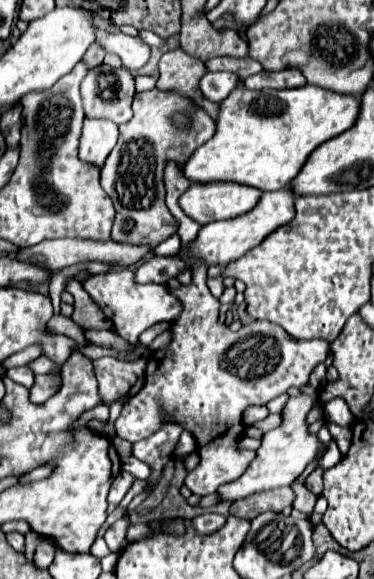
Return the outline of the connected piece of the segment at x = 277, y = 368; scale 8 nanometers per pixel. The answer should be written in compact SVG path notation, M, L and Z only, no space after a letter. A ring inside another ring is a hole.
M171 162L165 168L165 188L167 188L167 208L169 212L179 220L179 238L181 238L181 248L179 256L185 260L185 264L191 270L191 284L189 286L179 286L179 288L169 288L169 292L181 302L181 314L171 322L171 342L165 348L159 348L151 354L147 372L145 372L145 386L137 396L133 396L121 410L119 420L115 422L117 436L127 440L127 442L139 442L149 438L161 428L161 422L177 422L185 430L189 430L195 436L197 442L197 454L199 454L199 464L195 470L191 470L185 478L185 486L193 494L201 497L215 493L221 484L233 482L245 472L245 466L255 458L255 451L245 450L239 446L239 438L245 430L243 426L243 410L247 406L265 406L269 400L285 394L291 386L305 386L309 382L311 370L319 364L325 362L329 354L329 342L317 342L317 340L295 340L291 338L281 326L271 324L271 322L253 322L243 326L239 332L231 332L225 324L219 322L219 300L211 296L207 288L207 264L199 258L193 258L189 254L189 244L197 238L197 232L201 228L199 222L191 220L179 206L179 196L189 188L189 180L183 176L183 172Z

